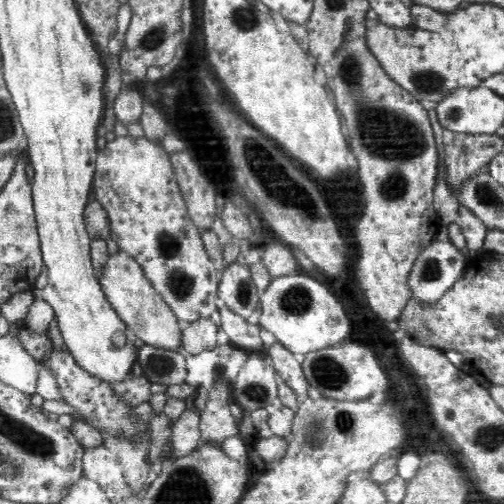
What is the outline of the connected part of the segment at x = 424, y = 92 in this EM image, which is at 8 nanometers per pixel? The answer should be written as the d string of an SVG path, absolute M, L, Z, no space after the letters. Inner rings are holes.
M378 20L368 23L368 45L381 62L383 70L402 88L420 100L441 100L457 89L476 88L483 82L468 67L468 61L460 47L442 40L436 32L411 26L406 29L386 26Z

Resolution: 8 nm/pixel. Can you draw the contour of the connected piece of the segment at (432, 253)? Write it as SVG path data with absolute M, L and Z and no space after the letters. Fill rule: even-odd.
M441 224L436 230L438 231L436 238L414 262L408 280L409 286L412 288L413 299L421 299L425 303L436 302L439 298L442 298L444 293L452 289L457 281L461 280L470 257L470 255L462 254L460 249L450 241L448 229L444 224Z

